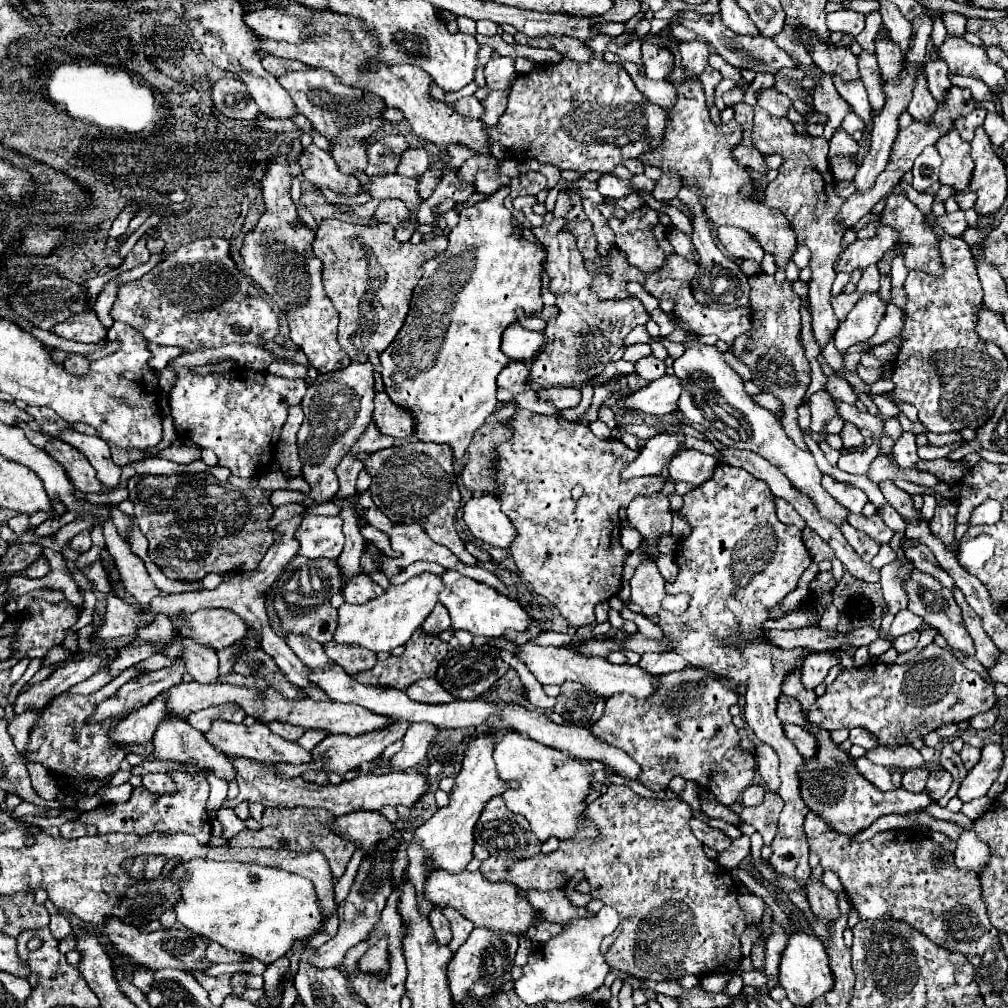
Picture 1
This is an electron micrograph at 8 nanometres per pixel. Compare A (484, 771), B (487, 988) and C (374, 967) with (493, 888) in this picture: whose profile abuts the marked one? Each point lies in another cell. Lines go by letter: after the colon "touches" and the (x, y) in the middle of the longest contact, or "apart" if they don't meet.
A: touches (428, 875)
B: touches (497, 930)
C: apart

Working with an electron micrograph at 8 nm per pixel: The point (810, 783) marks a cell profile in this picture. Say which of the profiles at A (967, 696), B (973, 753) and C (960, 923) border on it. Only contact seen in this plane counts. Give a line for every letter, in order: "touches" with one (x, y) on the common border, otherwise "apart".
A: touches (816, 726)
B: apart
C: touches (829, 826)

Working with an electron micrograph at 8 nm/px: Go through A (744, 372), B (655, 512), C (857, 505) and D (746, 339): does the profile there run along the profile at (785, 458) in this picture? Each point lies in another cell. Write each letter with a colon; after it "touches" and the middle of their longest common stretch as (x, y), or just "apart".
A: touches (732, 367)
B: apart
C: touches (831, 496)
D: touches (791, 438)

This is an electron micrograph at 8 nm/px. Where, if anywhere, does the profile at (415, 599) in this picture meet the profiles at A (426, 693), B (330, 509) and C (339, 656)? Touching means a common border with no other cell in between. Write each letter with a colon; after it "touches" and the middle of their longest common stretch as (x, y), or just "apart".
A: apart
B: apart
C: touches (354, 645)

